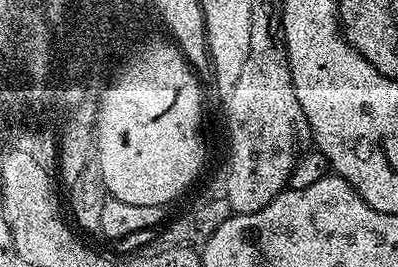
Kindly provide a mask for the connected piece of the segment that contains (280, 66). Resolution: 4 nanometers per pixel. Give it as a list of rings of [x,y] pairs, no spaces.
[[[266,24],[259,25],[253,38],[249,60],[244,61],[240,78],[235,89],[230,92],[226,104],[226,128],[230,131],[230,169],[226,172],[226,191],[224,197],[234,214],[252,214],[272,198],[281,194],[290,183],[290,175],[296,162],[311,147],[308,118],[304,118],[304,109],[300,107],[300,98],[296,98],[296,86],[292,86],[292,70],[286,53],[286,43],[274,38],[272,30]]]

